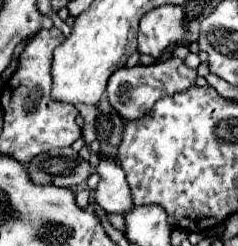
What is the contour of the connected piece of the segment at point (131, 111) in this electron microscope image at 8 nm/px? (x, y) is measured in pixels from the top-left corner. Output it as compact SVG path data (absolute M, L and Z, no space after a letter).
M163 59L157 61L153 65L135 65L135 67L121 67L119 71L115 71L109 79L107 85L107 93L109 93L109 103L119 111L119 115L123 119L139 119L143 117L161 97L165 95L175 95L179 91L185 91L189 87L195 85L195 77L197 71L185 67L185 63L181 59Z

